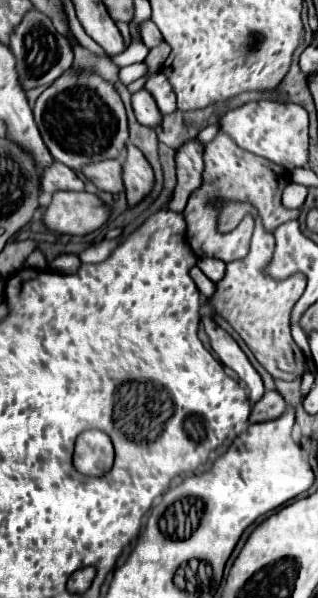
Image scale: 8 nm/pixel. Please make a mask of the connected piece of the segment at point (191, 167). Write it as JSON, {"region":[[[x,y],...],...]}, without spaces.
{"region":[[[197,138],[180,147],[175,154],[175,169],[177,169],[177,187],[173,191],[173,199],[169,201],[169,209],[181,213],[185,209],[187,197],[201,183],[203,173],[204,146]]]}

